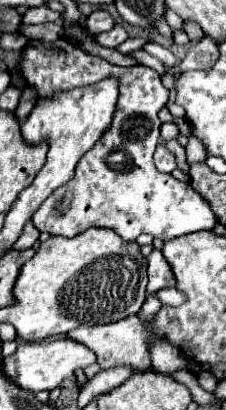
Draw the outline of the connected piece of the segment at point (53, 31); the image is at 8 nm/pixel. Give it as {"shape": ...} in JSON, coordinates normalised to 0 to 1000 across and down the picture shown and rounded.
{"shape":[[[204,54],[204,59],[150,59],[150,63],[88,59],[80,73],[88,73],[124,98],[168,93],[168,98],[195,98],[195,102],[257,98],[257,93],[283,83],[283,63],[274,63],[265,54]]]}

